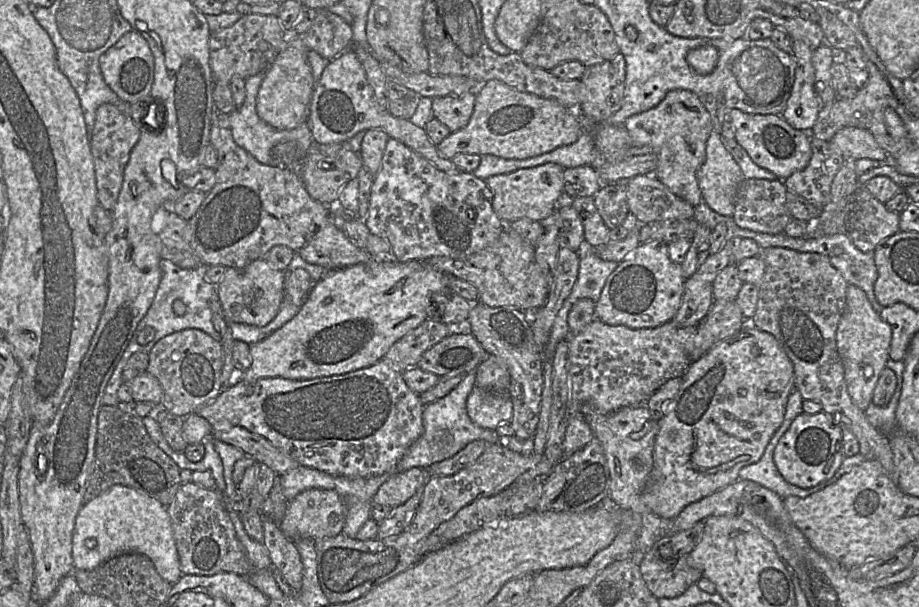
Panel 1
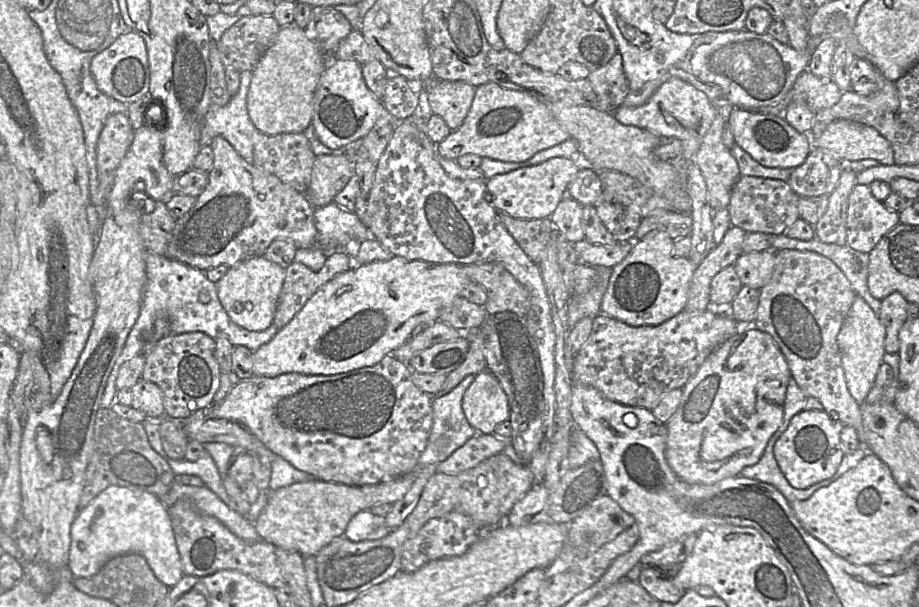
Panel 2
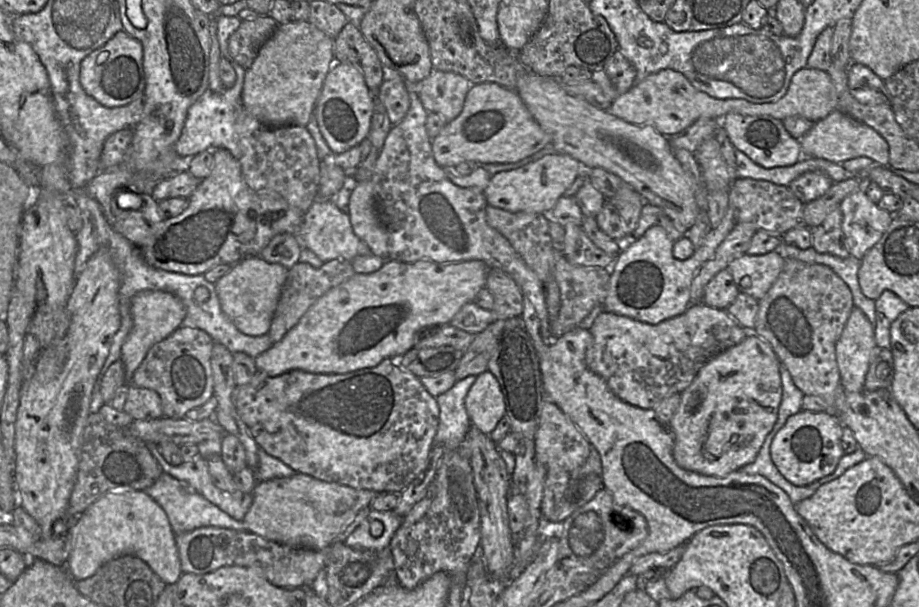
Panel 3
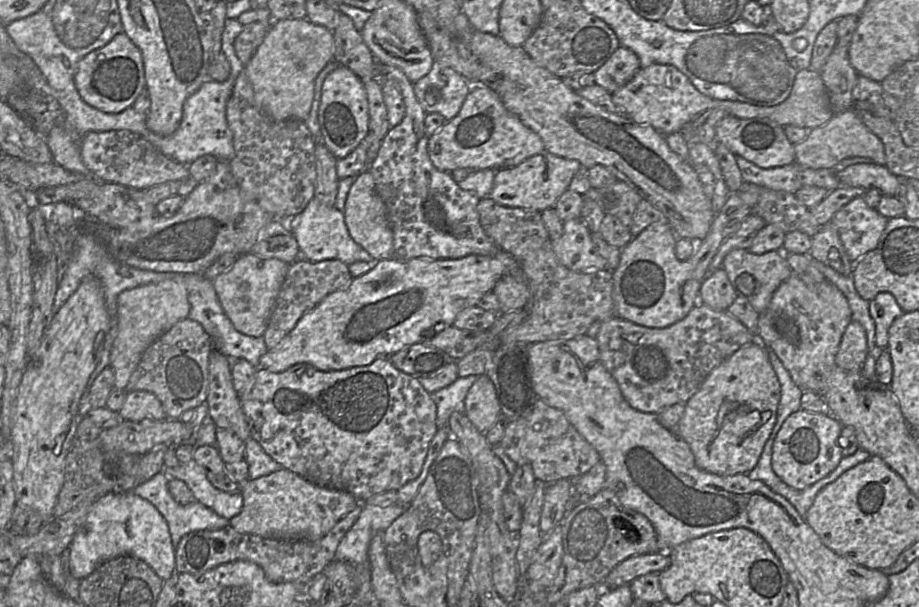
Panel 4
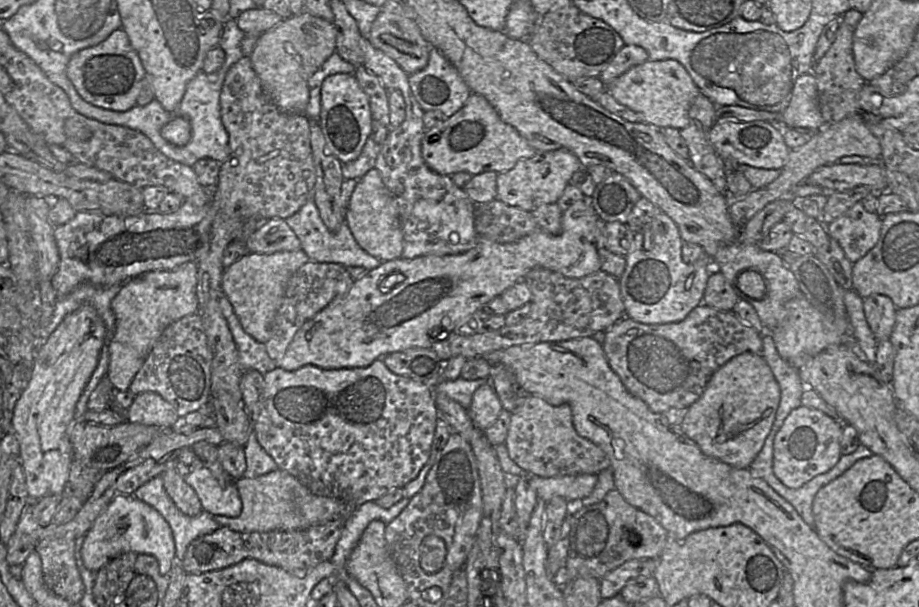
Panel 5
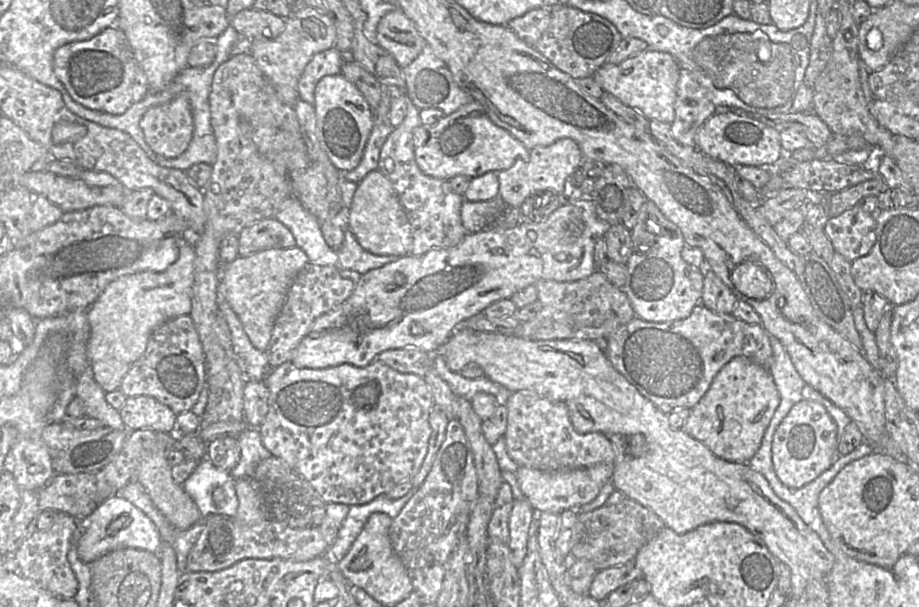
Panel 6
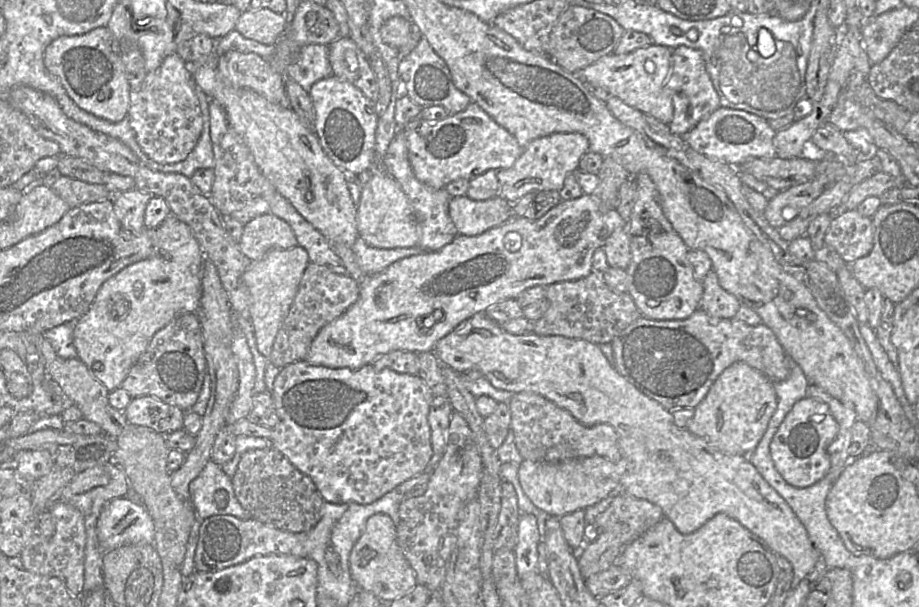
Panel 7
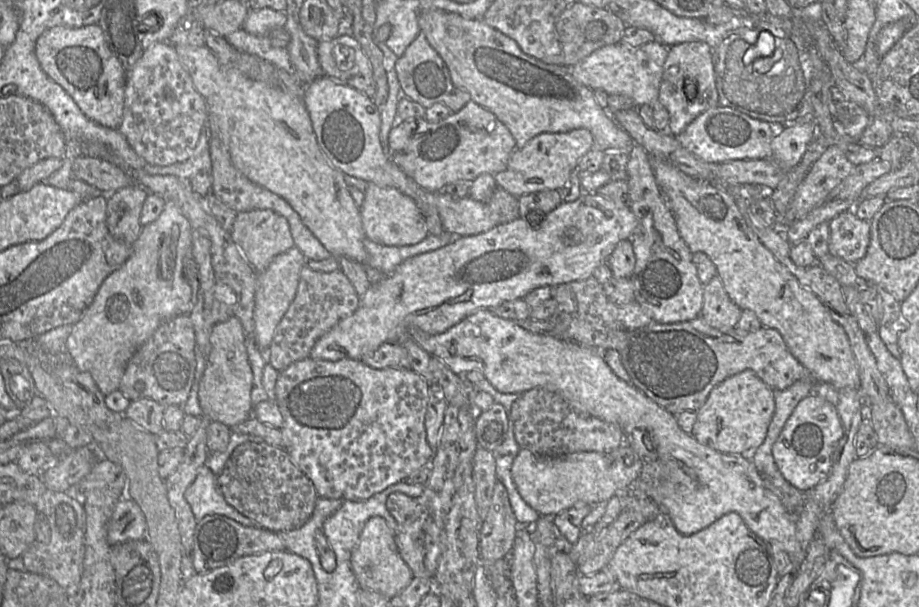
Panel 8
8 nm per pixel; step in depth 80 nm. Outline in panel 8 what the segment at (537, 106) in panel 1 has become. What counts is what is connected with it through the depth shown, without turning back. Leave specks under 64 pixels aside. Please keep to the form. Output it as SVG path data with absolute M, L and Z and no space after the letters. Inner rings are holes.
M470 100L458 112L431 123L426 119L398 120L388 137L388 156L408 177L428 192L444 192L446 186L457 181L473 182L482 174L496 175L506 169L516 142L507 127L490 111Z

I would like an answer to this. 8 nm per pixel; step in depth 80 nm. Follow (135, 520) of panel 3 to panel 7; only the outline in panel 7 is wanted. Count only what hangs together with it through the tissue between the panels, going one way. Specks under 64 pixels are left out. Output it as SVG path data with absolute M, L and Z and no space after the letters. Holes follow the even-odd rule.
M127 496L110 501L97 517L95 527L103 554L123 545L153 544L155 536L154 522L146 508L128 500Z

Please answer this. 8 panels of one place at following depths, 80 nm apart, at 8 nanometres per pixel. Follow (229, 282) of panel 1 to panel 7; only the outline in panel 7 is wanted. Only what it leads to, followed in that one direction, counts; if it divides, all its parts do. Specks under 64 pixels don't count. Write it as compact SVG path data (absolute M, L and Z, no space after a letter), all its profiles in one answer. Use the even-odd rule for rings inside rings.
M300 246L291 249L271 249L258 261L251 261L242 281L250 293L249 318L253 326L259 352L269 358L277 332L293 303L302 275L309 263L306 250Z

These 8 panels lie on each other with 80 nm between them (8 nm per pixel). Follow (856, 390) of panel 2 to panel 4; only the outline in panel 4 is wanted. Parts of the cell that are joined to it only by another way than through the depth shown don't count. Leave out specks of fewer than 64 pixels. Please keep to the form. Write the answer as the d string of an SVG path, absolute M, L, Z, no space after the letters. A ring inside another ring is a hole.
M851 320L843 334L835 364L847 372L859 373L867 356L868 347L865 329L859 322Z

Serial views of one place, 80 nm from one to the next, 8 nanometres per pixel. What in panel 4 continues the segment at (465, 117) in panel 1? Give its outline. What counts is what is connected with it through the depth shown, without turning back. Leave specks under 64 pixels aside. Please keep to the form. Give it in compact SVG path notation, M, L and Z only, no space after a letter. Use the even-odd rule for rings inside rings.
M434 61L427 75L413 83L415 96L426 113L438 113L445 121L460 111L472 83L451 68Z

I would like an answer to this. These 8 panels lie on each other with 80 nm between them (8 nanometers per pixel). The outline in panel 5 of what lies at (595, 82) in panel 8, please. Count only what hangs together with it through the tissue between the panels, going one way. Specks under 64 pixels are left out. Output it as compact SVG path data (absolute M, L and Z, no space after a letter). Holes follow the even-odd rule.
M646 60L634 66L606 86L606 90L620 104L634 111L647 124L659 129L682 129L689 123L689 108L700 93L686 69L676 60Z

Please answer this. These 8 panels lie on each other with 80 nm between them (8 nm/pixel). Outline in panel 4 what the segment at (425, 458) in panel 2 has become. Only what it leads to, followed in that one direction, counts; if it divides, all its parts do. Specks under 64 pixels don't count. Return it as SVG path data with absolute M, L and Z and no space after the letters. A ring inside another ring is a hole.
M478 376L457 378L452 384L432 393L436 405L437 428L446 427L453 412L465 412L465 397Z

